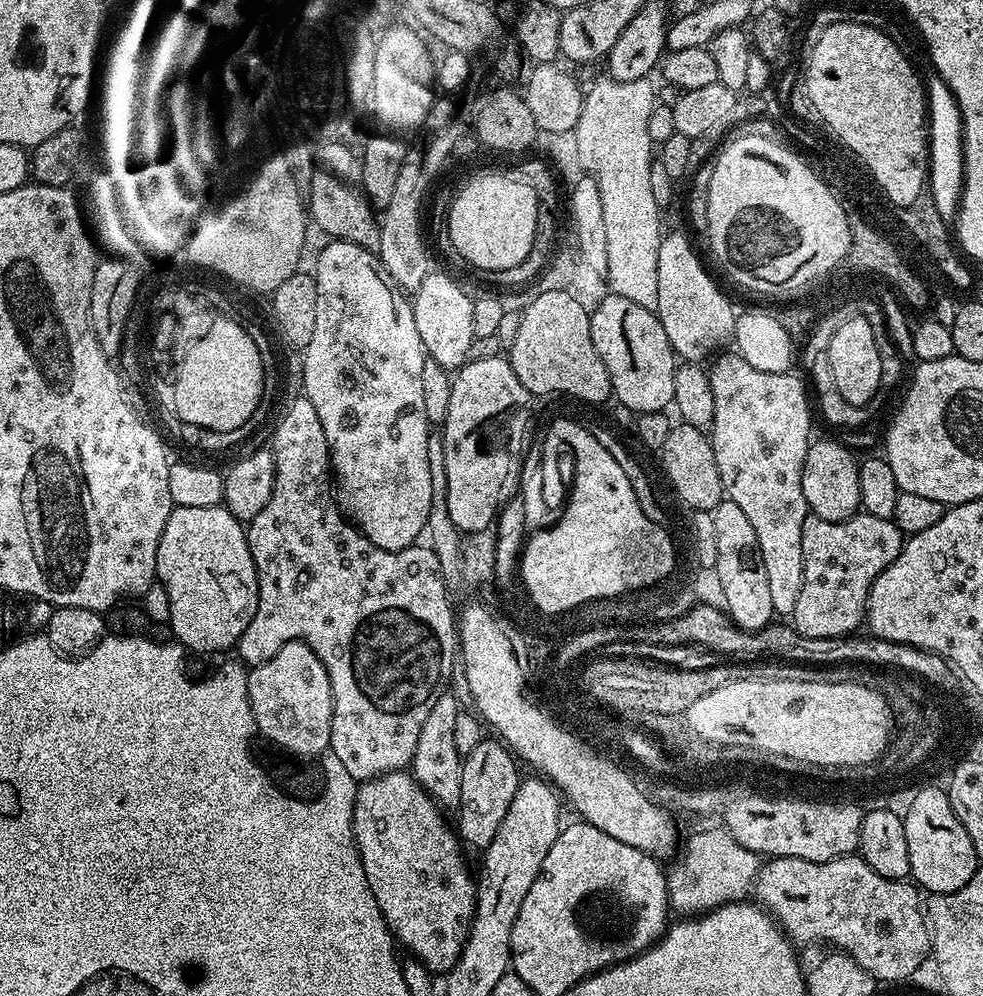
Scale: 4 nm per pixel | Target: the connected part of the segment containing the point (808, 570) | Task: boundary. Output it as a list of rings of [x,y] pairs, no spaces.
[[[861,511],[859,514],[851,516],[849,520],[842,522],[826,522],[826,518],[818,518],[809,514],[806,522],[802,522],[802,554],[804,555],[804,569],[802,570],[802,590],[798,594],[798,603],[795,604],[794,610],[790,617],[790,623],[798,634],[802,634],[806,638],[834,638],[839,636],[851,636],[857,631],[859,624],[863,625],[866,620],[868,610],[868,595],[874,586],[874,582],[878,578],[878,574],[882,574],[882,570],[886,570],[886,566],[890,566],[894,562],[894,558],[898,558],[900,551],[904,549],[904,541],[906,537],[895,522],[895,519],[887,520],[886,518],[874,518],[871,514]]]

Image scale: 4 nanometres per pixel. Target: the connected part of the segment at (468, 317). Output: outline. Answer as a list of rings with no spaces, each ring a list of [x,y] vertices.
[[[433,271],[420,287],[420,291],[415,293],[412,313],[427,359],[444,368],[449,374],[455,373],[468,363],[473,355],[472,344],[477,343],[474,334],[473,297],[468,297],[446,273]]]

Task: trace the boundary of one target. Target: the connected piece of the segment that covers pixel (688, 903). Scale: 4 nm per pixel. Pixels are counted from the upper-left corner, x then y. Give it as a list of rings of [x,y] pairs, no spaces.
[[[723,826],[694,833],[685,844],[683,841],[679,856],[680,860],[671,861],[672,869],[667,869],[666,877],[669,905],[675,911],[677,908],[680,914],[691,913],[688,912],[691,908],[711,910],[725,902],[739,901],[743,897],[740,895],[743,894],[744,888],[753,887],[762,863],[761,857],[746,850],[746,846],[739,844]]]

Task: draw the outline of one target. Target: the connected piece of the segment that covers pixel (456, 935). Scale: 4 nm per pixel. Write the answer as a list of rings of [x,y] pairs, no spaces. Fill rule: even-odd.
[[[408,770],[387,772],[373,780],[363,781],[355,789],[352,805],[352,829],[362,870],[366,870],[366,882],[374,894],[374,902],[378,902],[378,910],[382,910],[382,918],[388,923],[389,932],[431,972],[447,974],[462,954],[476,913],[477,881],[474,872],[468,869],[457,829],[444,821],[445,813],[440,805]]]

